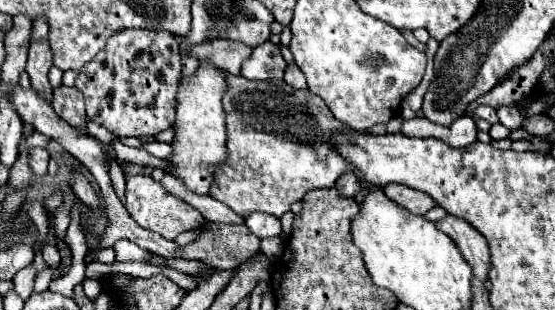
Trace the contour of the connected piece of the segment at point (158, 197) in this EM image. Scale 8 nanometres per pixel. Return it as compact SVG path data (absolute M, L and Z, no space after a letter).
M128 177L126 181L126 211L130 217L144 229L152 229L162 233L166 239L176 239L182 231L198 229L204 225L204 217L194 209L182 203L180 199L174 199L174 195L166 195L162 187L152 177Z

